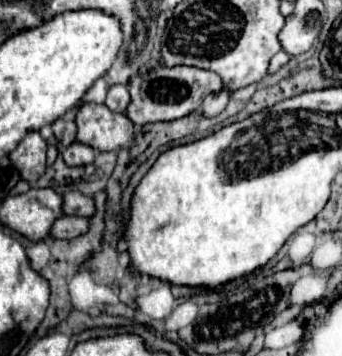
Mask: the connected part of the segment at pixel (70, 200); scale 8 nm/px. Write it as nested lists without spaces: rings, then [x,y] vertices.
[[[69,191],[63,195],[63,211],[67,215],[81,215],[81,217],[91,217],[95,215],[95,201],[93,197],[87,197],[79,191]]]

